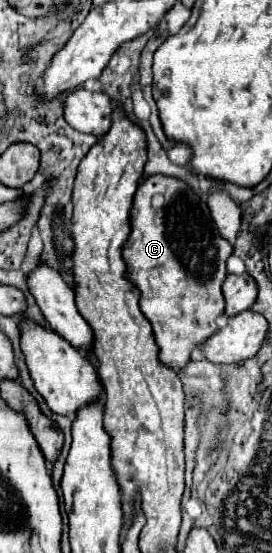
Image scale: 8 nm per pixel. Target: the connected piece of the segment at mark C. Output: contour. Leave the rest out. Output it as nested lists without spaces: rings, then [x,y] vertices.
[[[161,174],[145,178],[145,182],[137,188],[129,222],[131,234],[123,246],[123,258],[127,264],[125,278],[141,292],[139,306],[153,326],[161,364],[173,370],[181,370],[189,364],[193,348],[203,344],[211,334],[219,330],[217,318],[225,314],[221,284],[227,276],[225,262],[233,252],[233,246],[219,236],[207,204],[195,196],[183,180]]]

